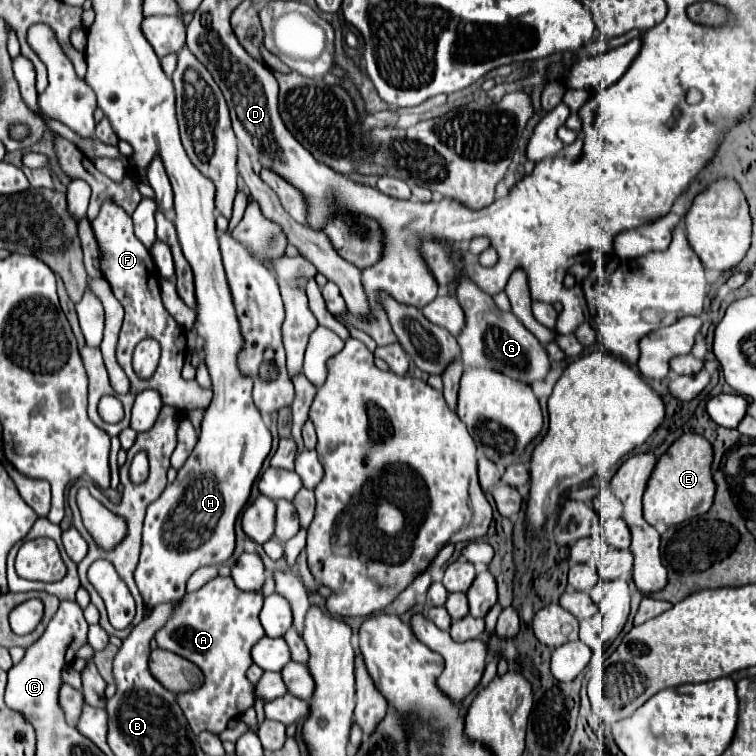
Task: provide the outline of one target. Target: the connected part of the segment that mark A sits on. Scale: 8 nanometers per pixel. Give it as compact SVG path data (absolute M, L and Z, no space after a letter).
M214 577L196 593L186 593L174 605L170 621L154 635L158 647L192 661L204 673L204 685L196 691L176 693L178 707L188 717L194 735L202 731L218 735L230 719L238 719L240 713L254 705L254 685L246 679L246 669L252 665L250 649L264 637L258 619L262 601L258 593L240 591L232 577Z

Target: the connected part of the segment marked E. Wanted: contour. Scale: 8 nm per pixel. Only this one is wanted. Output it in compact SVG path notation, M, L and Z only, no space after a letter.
M686 433L678 437L664 455L658 457L656 467L648 479L642 507L644 519L650 525L664 523L664 525L678 525L686 519L706 513L712 507L716 485L712 481L712 445L696 433Z

